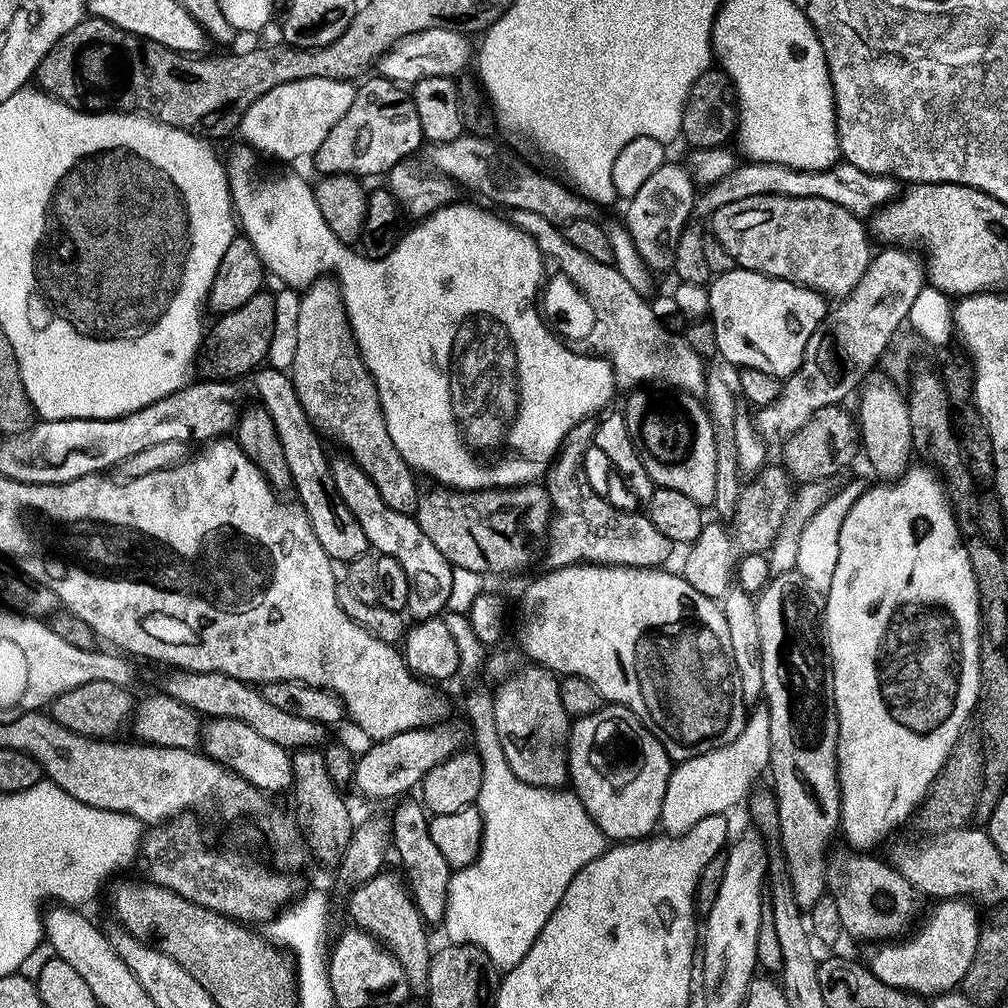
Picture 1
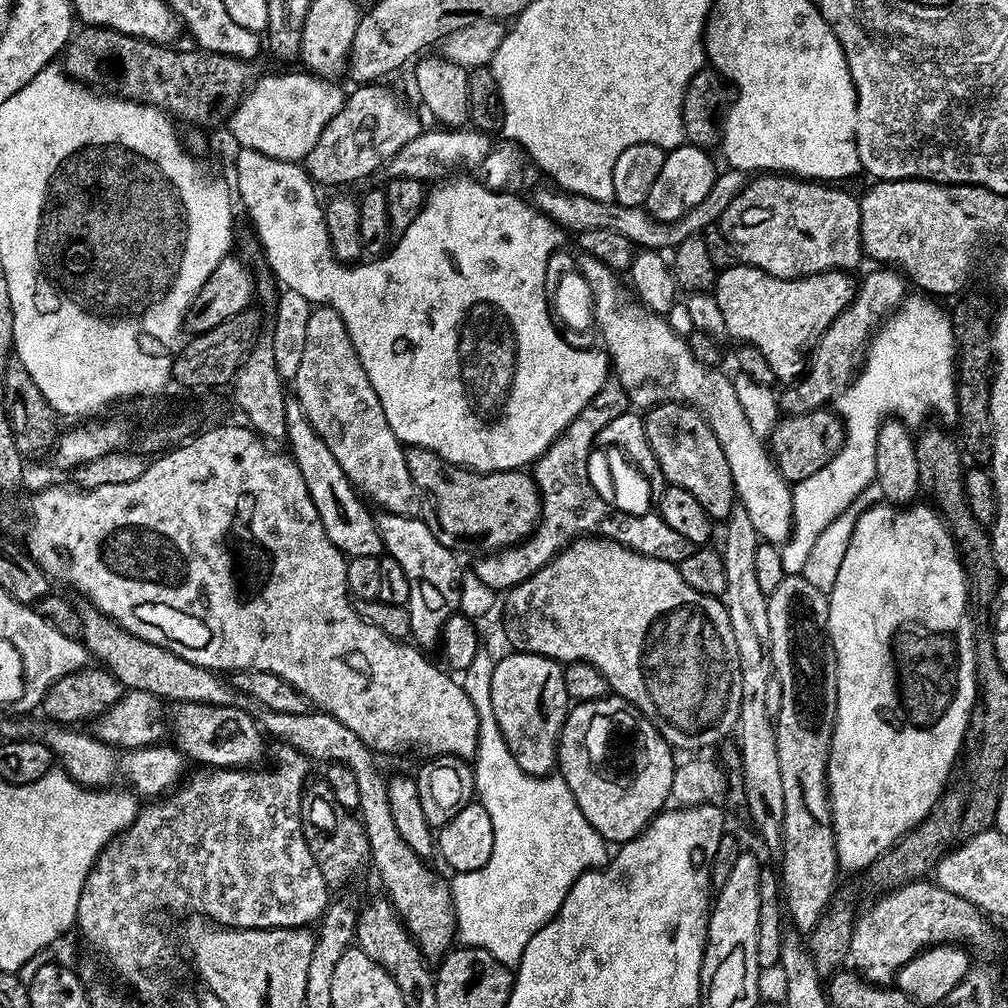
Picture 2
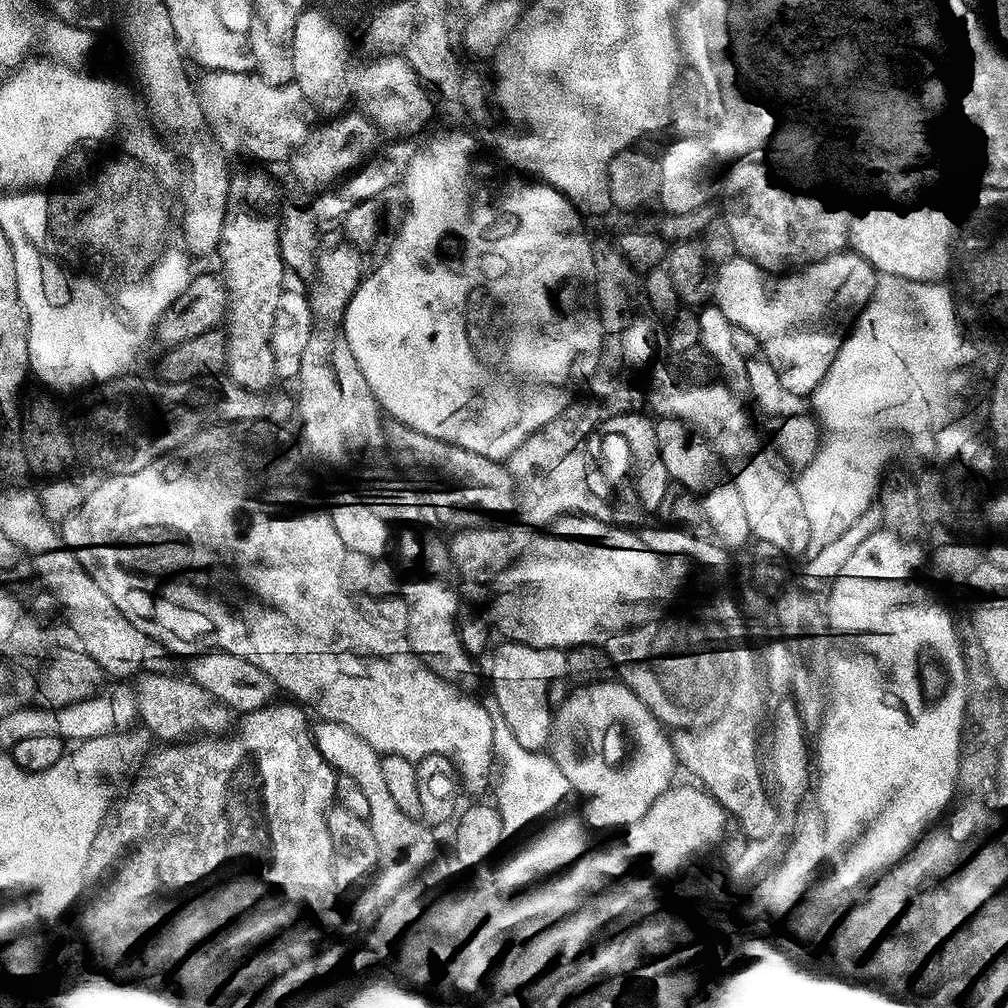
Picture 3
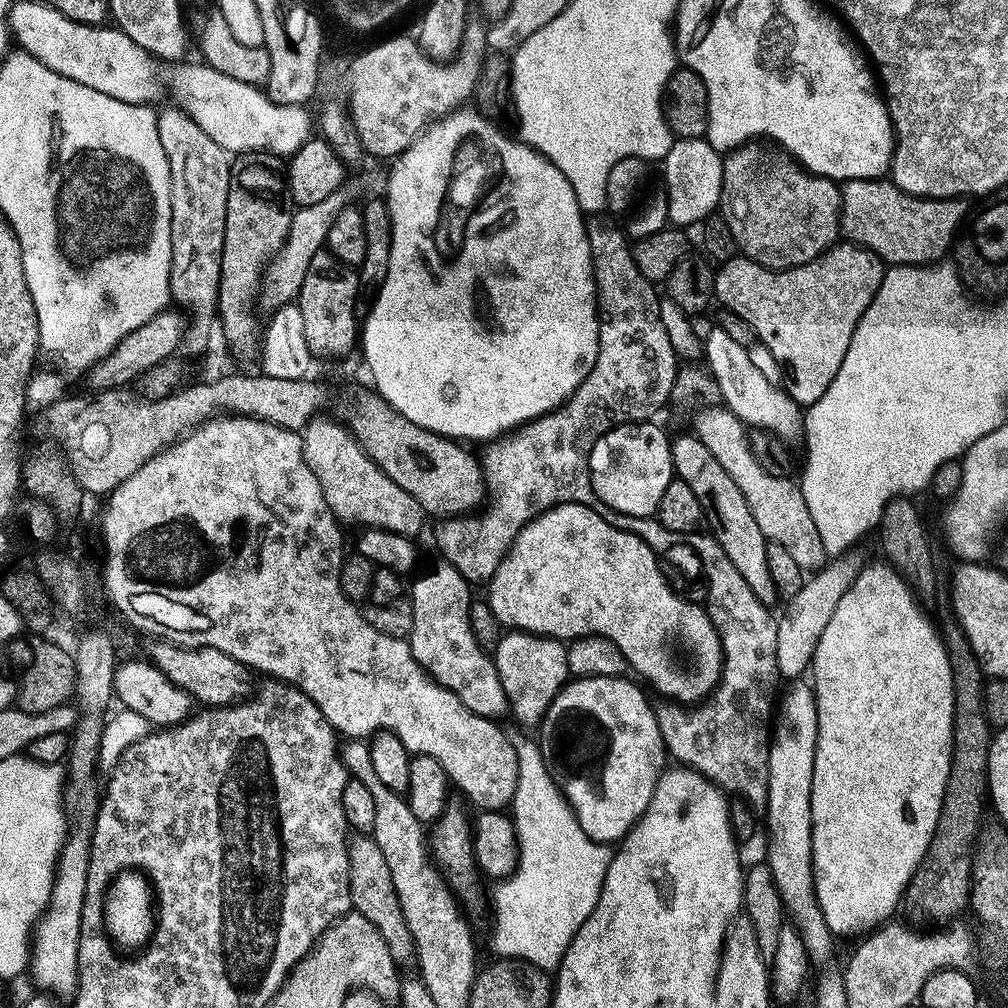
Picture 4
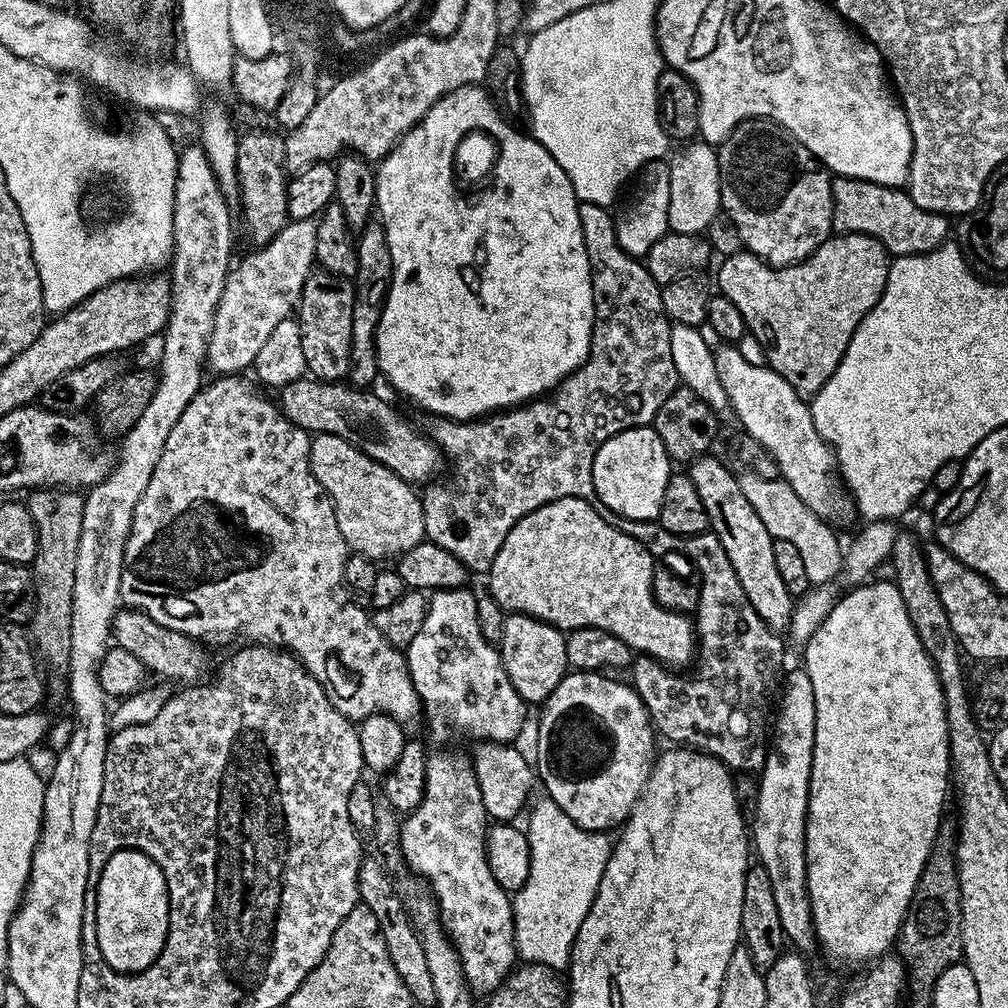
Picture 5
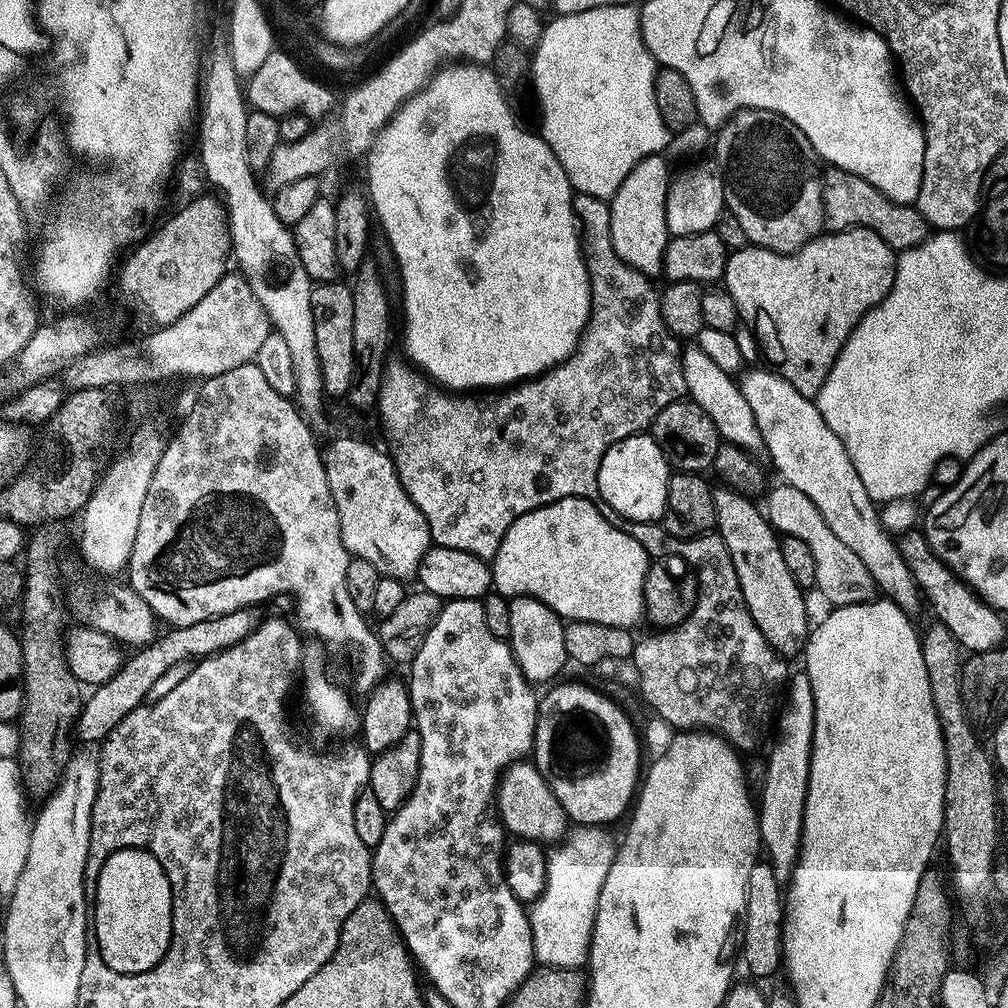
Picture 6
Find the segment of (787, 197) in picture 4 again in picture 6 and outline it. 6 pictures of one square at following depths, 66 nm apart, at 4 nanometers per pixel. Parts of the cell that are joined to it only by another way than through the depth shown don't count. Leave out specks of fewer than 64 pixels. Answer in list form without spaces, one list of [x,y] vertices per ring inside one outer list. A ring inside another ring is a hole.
[[[739,108],[739,110],[737,110],[736,113],[734,113],[734,115],[715,133],[714,148],[715,144],[716,160],[722,167],[724,167],[724,170],[722,169],[722,176],[726,181],[724,203],[727,211],[732,212],[733,216],[738,218],[738,223],[742,226],[742,231],[748,239],[749,245],[787,254],[789,252],[798,251],[803,244],[809,244],[813,238],[821,235],[821,233],[825,231],[824,203],[822,202],[822,190],[824,189],[822,164],[818,159],[816,152],[810,146],[806,134],[802,134],[802,130],[798,130],[798,126],[794,126],[786,118],[782,118],[779,114],[771,112],[770,110],[762,110],[761,108]]]

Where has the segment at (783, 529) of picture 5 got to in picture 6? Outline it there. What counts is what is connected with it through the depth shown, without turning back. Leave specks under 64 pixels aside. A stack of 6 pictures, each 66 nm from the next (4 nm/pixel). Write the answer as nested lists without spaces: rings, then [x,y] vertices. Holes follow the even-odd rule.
[[[780,482],[778,484],[777,488],[769,487],[767,489],[766,495],[763,497],[765,500],[764,504],[762,503],[762,511],[777,533],[793,536],[801,542],[806,542],[807,549],[814,558],[815,591],[820,591],[832,606],[861,604],[863,600],[873,599],[872,575],[870,570],[866,570],[862,558],[858,558],[858,554],[854,554],[854,550],[850,550],[850,546],[846,546],[846,542],[841,542],[834,535],[834,530],[830,530],[830,526],[826,524],[822,514],[806,494],[792,488],[788,483]]]

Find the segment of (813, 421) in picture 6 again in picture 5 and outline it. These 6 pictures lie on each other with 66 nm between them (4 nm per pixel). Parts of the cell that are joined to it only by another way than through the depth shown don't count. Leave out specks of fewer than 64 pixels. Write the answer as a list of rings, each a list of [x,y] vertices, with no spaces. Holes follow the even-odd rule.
[[[722,344],[719,345],[715,349],[715,362],[716,362],[716,370],[718,371],[718,378],[720,378],[720,383],[724,388],[724,392],[726,392],[727,400],[729,403],[729,407],[732,412],[735,412],[739,422],[742,424],[743,428],[741,428],[747,435],[754,438],[756,442],[761,442],[762,446],[765,446],[766,450],[771,454],[771,456],[778,462],[779,466],[779,477],[787,482],[787,484],[791,487],[792,490],[797,494],[798,498],[802,499],[802,502],[806,503],[806,506],[810,507],[810,510],[813,510],[814,514],[818,514],[821,520],[826,520],[828,523],[839,526],[839,524],[848,524],[853,518],[856,518],[855,511],[855,501],[852,499],[848,490],[845,488],[843,481],[839,475],[838,465],[836,462],[836,454],[835,449],[832,448],[831,445],[828,445],[827,442],[821,438],[821,435],[818,434],[817,427],[814,426],[812,409],[809,406],[809,403],[801,397],[792,386],[780,374],[774,371],[772,368],[769,368],[767,365],[765,366],[754,366],[754,364],[749,363],[745,360],[740,354],[738,348],[732,344]]]

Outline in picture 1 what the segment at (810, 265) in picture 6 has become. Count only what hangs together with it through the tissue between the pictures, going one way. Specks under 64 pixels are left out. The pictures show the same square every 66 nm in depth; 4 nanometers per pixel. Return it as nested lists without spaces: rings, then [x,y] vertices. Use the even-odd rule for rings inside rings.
[[[734,267],[717,275],[710,285],[715,331],[727,351],[741,352],[741,357],[758,362],[780,381],[789,380],[808,359],[814,334],[839,303],[839,295],[831,290],[799,280],[775,280],[753,268]]]

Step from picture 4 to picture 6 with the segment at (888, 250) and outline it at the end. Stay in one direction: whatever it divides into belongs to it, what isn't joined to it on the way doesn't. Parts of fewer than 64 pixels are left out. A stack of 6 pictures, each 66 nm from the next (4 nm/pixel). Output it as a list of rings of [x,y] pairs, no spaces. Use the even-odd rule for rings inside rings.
[[[829,167],[823,173],[824,226],[829,232],[844,232],[847,228],[869,228],[886,241],[893,250],[918,246],[930,235],[930,225],[915,206],[899,204],[884,196],[882,190],[870,186],[866,178],[841,168]]]

